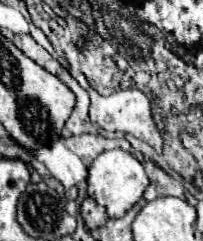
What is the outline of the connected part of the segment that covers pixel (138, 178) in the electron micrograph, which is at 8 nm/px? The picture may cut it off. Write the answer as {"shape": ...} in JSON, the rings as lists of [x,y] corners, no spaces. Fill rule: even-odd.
{"shape":[[[122,149],[100,153],[90,167],[88,197],[92,197],[96,203],[104,205],[108,217],[112,217],[112,219],[118,219],[128,209],[132,209],[140,201],[146,187],[148,187],[148,175],[146,175],[142,163],[134,155],[130,155]]]}

